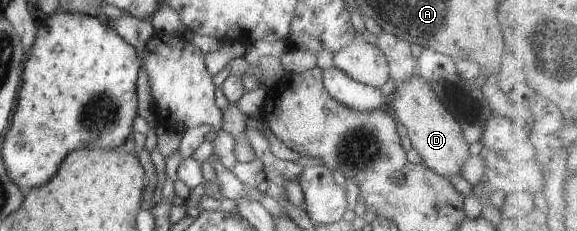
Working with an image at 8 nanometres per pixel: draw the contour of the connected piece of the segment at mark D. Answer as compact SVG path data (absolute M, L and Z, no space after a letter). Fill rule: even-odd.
M417 73L405 82L397 82L395 92L388 100L388 108L396 122L407 128L412 148L421 155L427 167L448 180L453 174L461 174L463 164L470 157L470 144L465 142L459 123L439 100L431 82L425 82Z

